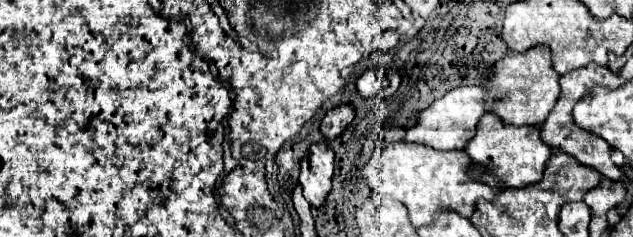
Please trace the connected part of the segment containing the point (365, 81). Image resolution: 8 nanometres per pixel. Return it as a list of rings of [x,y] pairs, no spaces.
[[[368,69],[368,71],[356,81],[356,87],[358,87],[360,97],[362,97],[362,99],[368,99],[368,97],[374,97],[374,95],[382,93],[384,83],[382,83],[382,79],[376,75],[376,69]]]

